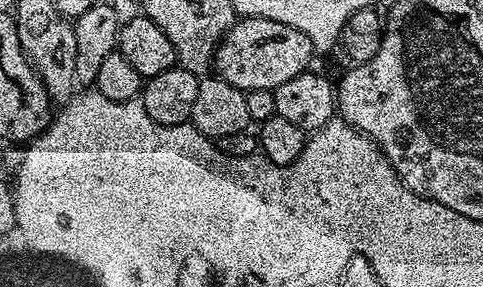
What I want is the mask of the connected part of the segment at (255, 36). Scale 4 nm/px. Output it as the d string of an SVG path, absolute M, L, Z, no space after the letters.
M244 16L236 19L223 36L215 51L213 68L222 80L243 92L273 90L281 86L281 82L289 82L289 78L297 78L297 74L308 71L312 67L311 56L311 43L301 30L293 30L293 26L285 26L285 22L273 22L269 18Z

